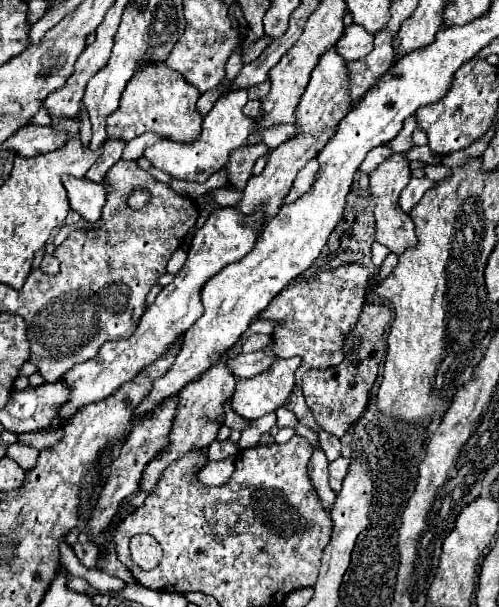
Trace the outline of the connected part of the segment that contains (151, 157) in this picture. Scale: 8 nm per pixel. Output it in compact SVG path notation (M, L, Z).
M230 91L228 95L220 97L214 103L212 111L206 115L202 123L202 135L194 143L188 145L188 143L174 143L170 139L160 139L144 151L144 157L156 169L162 169L164 173L168 173L172 179L204 183L210 175L218 173L226 165L230 151L234 151L240 145L246 145L248 135L258 129L256 121L242 113L242 107L246 101L248 101L246 91Z

